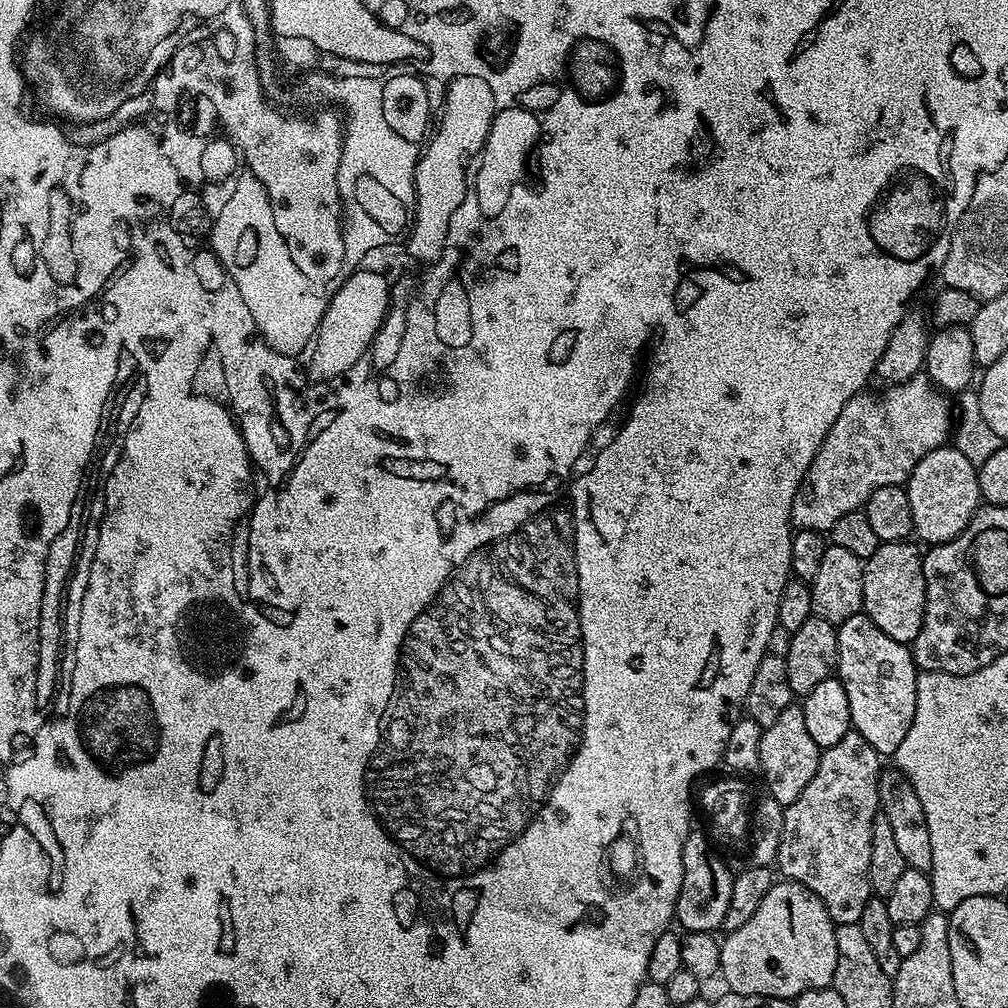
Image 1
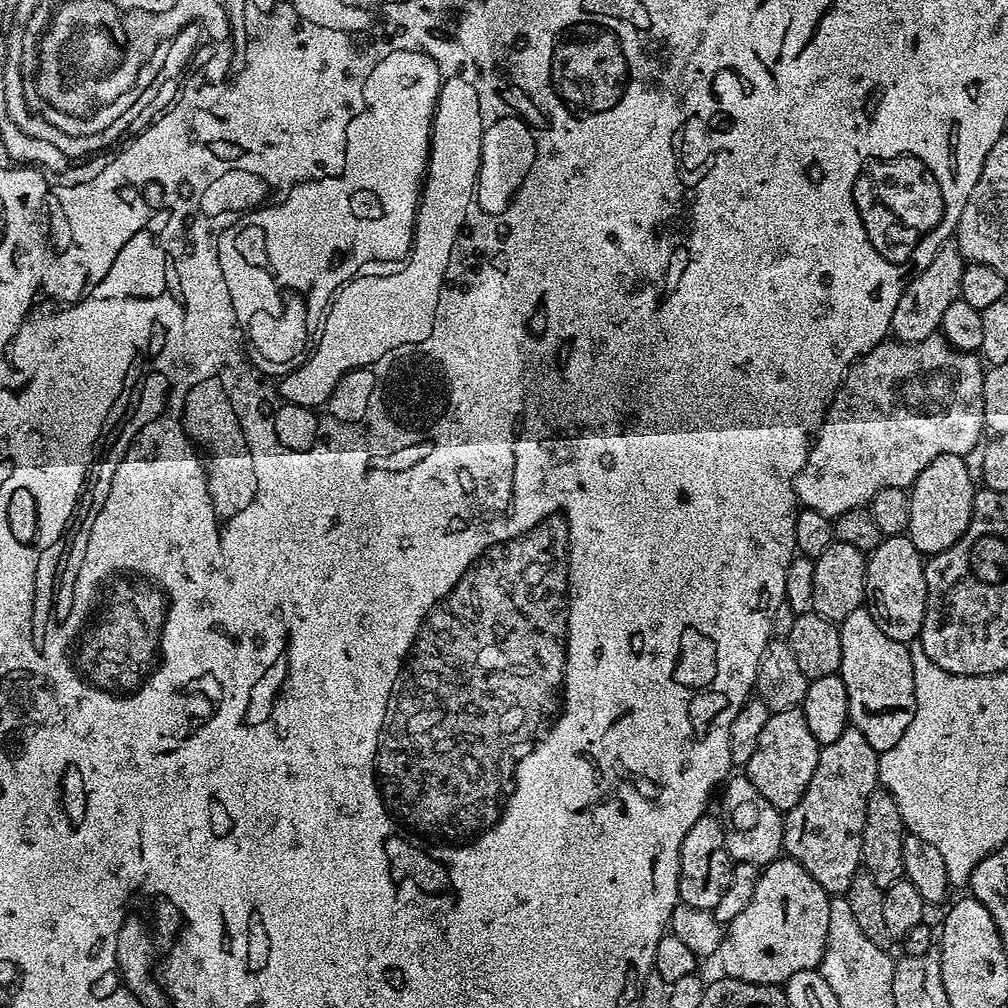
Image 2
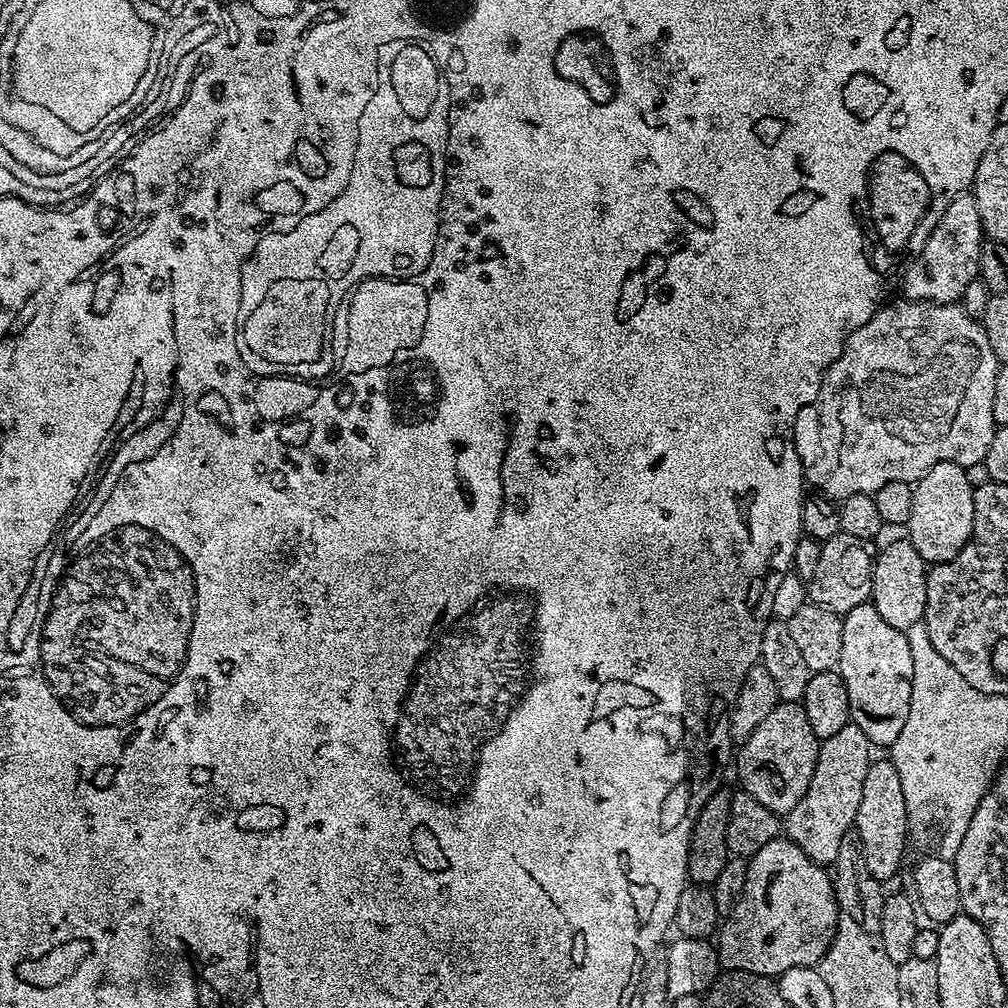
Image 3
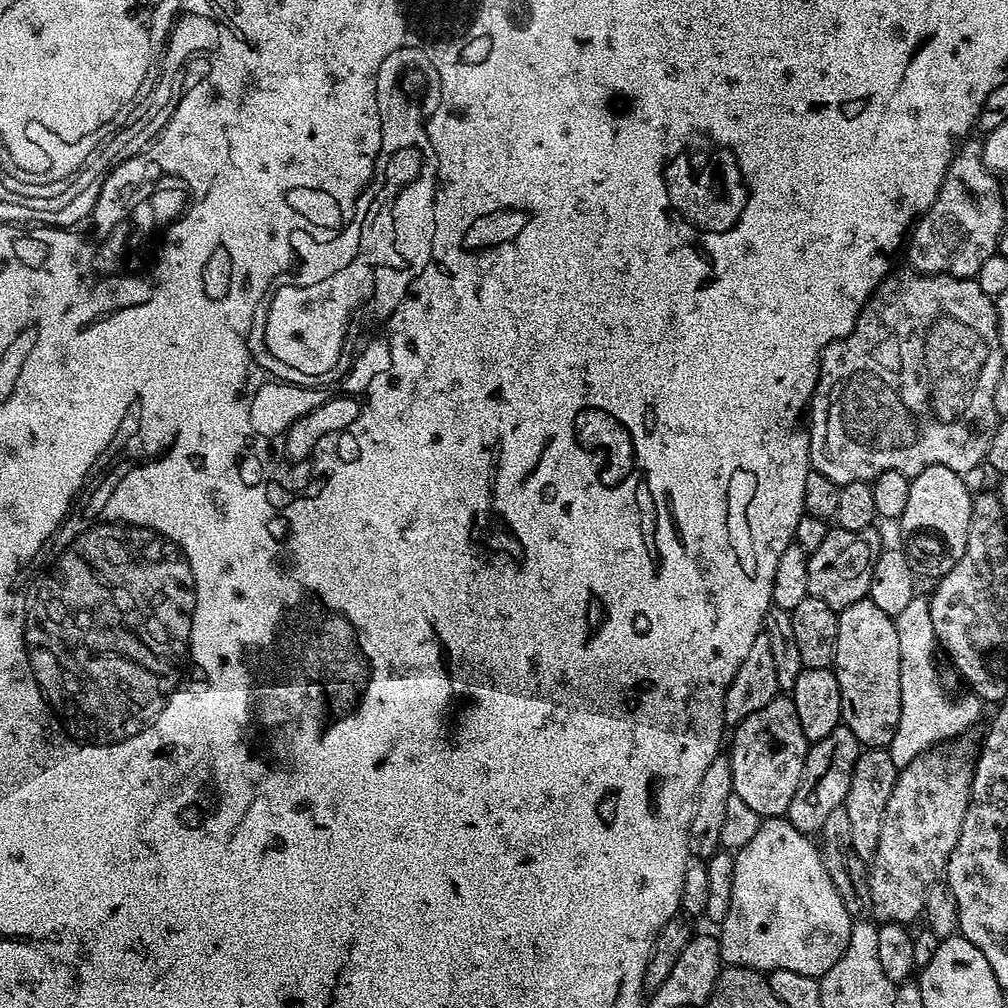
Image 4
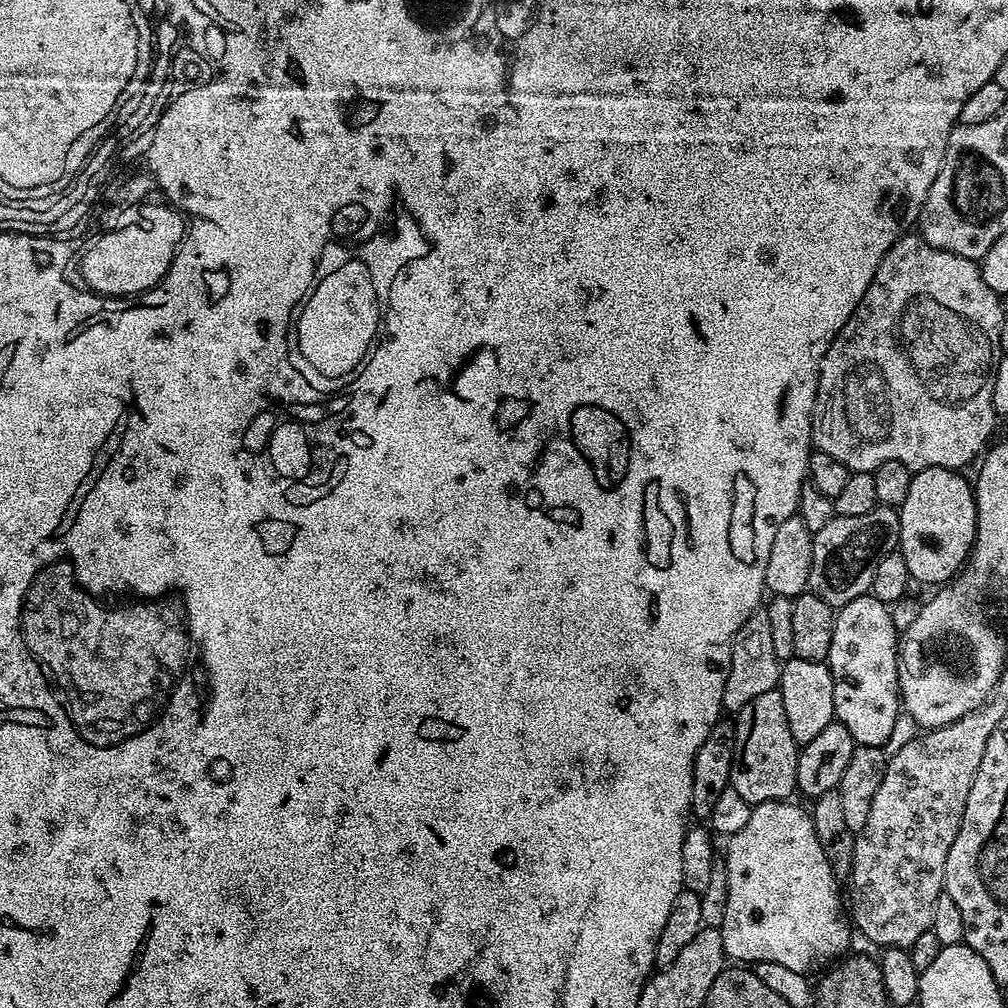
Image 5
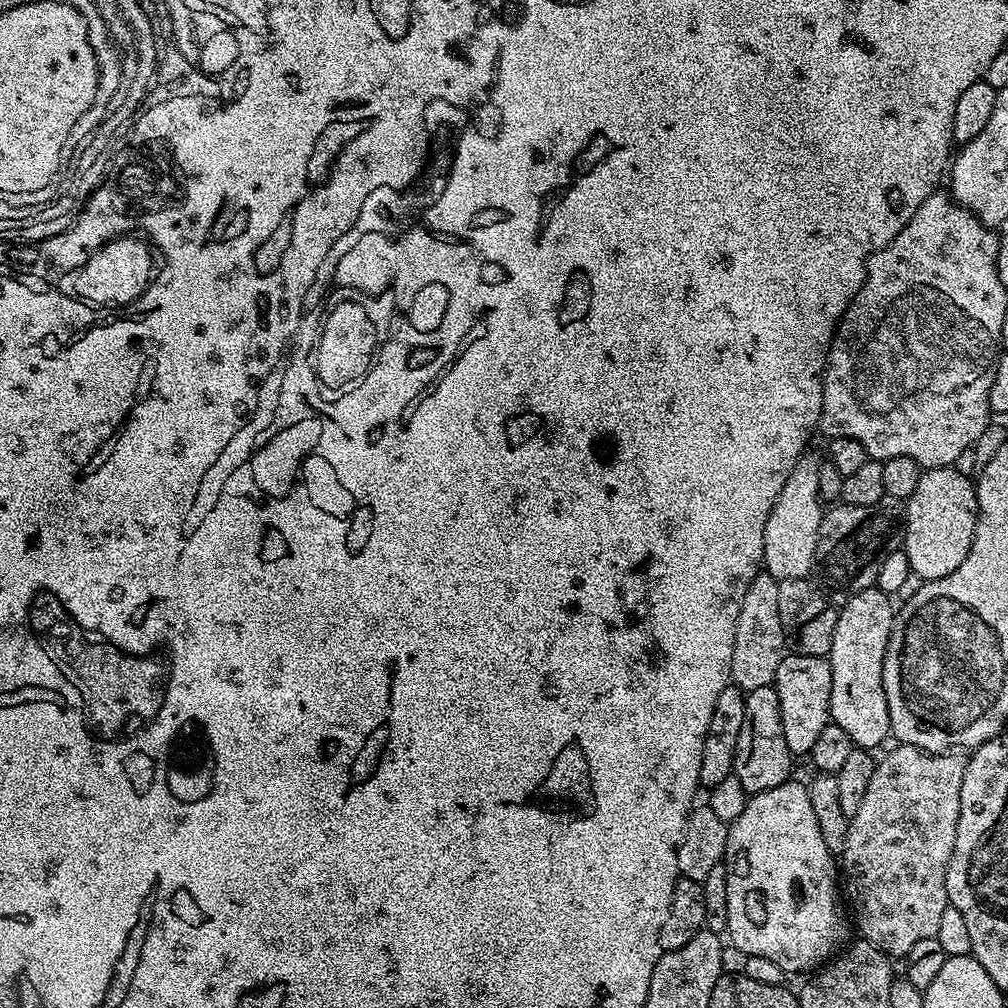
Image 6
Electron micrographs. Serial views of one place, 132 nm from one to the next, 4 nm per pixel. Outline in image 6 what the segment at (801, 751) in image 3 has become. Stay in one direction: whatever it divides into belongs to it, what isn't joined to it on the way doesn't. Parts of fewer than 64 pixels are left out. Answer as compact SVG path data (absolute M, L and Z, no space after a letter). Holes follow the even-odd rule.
M767 684L747 693L744 701L746 714L742 718L742 730L738 733L733 773L750 794L774 790L774 786L782 786L793 775L792 763L794 763L792 751L786 746L786 734L782 734L782 714L778 694L772 684Z

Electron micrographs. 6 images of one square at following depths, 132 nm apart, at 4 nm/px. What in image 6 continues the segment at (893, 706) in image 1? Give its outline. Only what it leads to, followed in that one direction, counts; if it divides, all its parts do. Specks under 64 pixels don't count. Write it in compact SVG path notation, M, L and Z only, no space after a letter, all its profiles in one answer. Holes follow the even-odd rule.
M875 586L847 597L844 608L842 604L838 611L838 626L834 626L834 646L826 657L832 666L831 723L842 726L850 734L853 745L865 750L876 750L892 731L886 690L882 686L882 662L894 615L892 600L889 593Z

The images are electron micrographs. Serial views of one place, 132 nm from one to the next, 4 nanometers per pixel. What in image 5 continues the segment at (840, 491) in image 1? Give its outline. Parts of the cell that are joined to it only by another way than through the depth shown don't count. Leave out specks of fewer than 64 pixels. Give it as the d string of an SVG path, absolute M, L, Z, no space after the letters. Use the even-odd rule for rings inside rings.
M905 234L890 246L890 250L882 258L866 294L858 302L854 314L842 326L842 330L834 338L834 342L826 350L820 363L820 381L816 387L816 401L812 411L812 443L815 451L830 454L830 458L842 462L849 473L876 471L882 462L902 462L913 474L924 468L950 468L959 470L966 463L975 461L989 447L993 439L992 427L998 423L994 406L990 402L994 391L994 370L996 361L1000 359L1000 323L1002 310L1001 297L996 295L986 282L982 282L980 265L970 258L962 258L950 254L946 250L938 250L930 246L918 234Z

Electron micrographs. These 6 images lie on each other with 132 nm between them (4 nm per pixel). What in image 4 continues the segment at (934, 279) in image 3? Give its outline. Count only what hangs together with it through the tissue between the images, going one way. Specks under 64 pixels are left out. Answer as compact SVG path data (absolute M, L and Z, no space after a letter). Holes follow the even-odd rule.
M968 144L964 149L957 151L953 155L952 161L946 174L944 175L944 181L942 186L938 190L938 194L934 198L934 202L928 207L927 212L916 221L914 227L910 232L910 239L906 244L906 252L908 248L908 260L907 263L911 265L913 269L917 272L924 273L925 276L962 276L965 278L974 278L978 274L978 270L982 270L982 262L986 262L986 258L997 255L998 249L1000 247L1000 235L1002 230L1006 226L1006 220L1004 220L1004 196L1002 193L1002 185L996 175L996 173L991 172L991 170L984 165L983 155L978 151L972 144Z

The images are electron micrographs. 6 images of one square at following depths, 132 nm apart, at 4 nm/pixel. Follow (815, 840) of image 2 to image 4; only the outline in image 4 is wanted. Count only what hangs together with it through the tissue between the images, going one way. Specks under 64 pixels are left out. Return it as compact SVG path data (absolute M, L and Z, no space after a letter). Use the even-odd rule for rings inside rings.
M843 723L830 730L826 738L815 741L809 747L798 790L794 790L794 798L790 798L786 813L788 821L799 832L819 833L831 811L844 807L844 799L850 790L850 778L854 774L854 762L858 762L861 751L862 745L858 738L854 738L854 730L850 730Z

